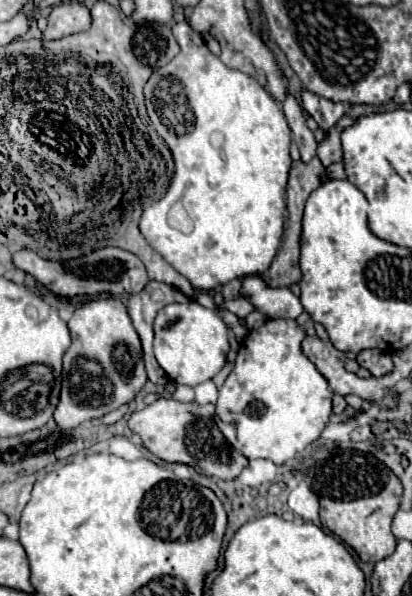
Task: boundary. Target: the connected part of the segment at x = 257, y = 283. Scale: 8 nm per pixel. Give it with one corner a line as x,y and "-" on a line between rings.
245,277
241,295
249,297
249,301
257,307
257,311
261,311
271,319
275,317
297,319
303,313
303,305
299,297
293,295
291,289
285,289
285,287
271,289
265,285
261,277

